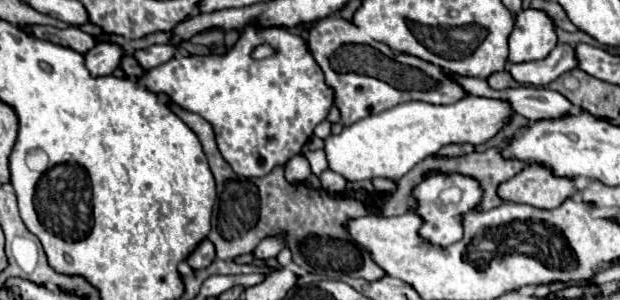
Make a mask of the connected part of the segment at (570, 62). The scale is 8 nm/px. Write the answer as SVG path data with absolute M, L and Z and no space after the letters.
M557 44L551 54L543 60L509 64L507 70L519 84L527 86L547 86L557 80L561 74L577 68L577 52L573 44Z

